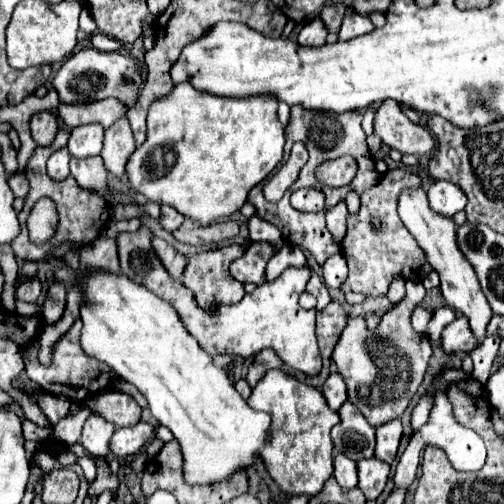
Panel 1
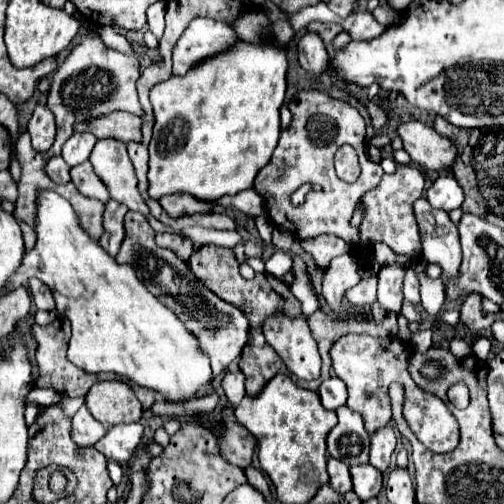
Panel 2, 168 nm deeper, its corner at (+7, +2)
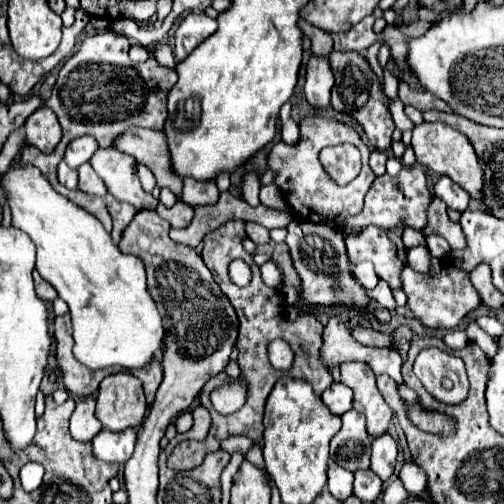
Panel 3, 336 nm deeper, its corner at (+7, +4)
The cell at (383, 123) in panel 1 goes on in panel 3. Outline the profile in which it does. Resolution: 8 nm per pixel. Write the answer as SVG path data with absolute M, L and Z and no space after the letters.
M433 122L433 124L419 124L413 128L413 140L411 146L415 150L417 162L423 164L425 168L449 176L453 182L457 182L463 190L467 190L475 200L481 200L481 184L483 184L483 172L477 162L477 156L473 152L473 146L469 144L467 136L457 132L455 128L443 124L443 122Z

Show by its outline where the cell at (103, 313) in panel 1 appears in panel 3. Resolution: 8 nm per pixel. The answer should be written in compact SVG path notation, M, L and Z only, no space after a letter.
M15 164L3 176L3 186L7 190L7 200L13 212L13 226L29 234L37 248L37 272L47 280L67 302L73 322L73 356L91 370L103 370L109 366L121 368L145 368L153 362L157 352L165 348L165 328L161 326L161 314L155 300L149 296L145 286L145 268L137 256L123 254L105 232L103 224L89 212L81 210L77 204L69 202L65 196L53 190L53 186L41 176L35 166Z

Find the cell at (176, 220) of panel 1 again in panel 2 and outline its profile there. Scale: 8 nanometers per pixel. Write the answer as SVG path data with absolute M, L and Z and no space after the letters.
M169 194L159 200L161 206L167 210L169 216L179 218L185 214L197 214L197 212L211 212L211 202L201 202L199 198L193 198L191 194Z

